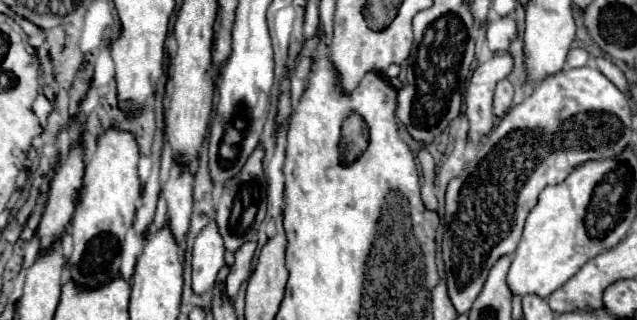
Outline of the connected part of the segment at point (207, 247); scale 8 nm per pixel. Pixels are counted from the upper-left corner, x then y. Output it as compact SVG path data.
M212 219L194 241L192 255L192 289L194 293L206 293L212 289L220 267L224 265L224 239L218 231L216 221Z

